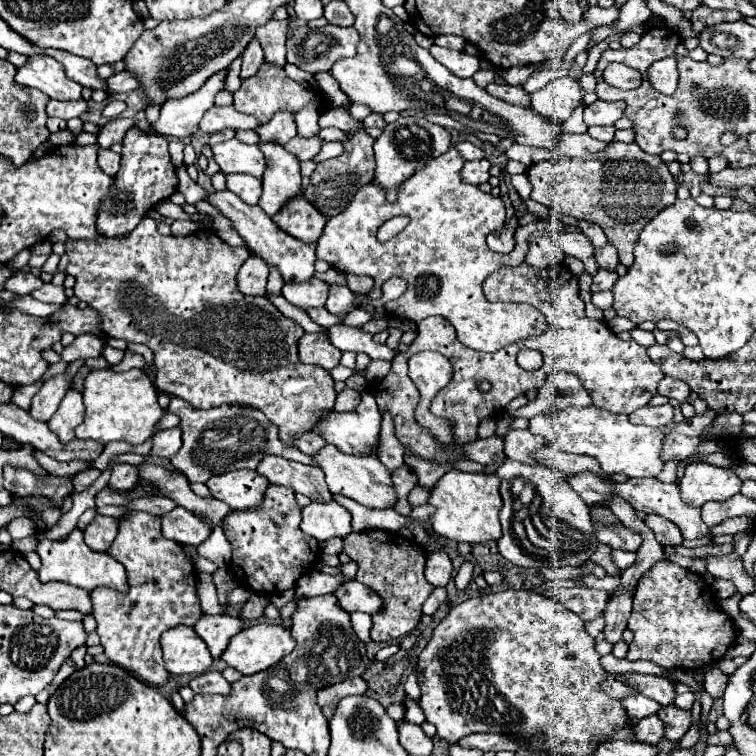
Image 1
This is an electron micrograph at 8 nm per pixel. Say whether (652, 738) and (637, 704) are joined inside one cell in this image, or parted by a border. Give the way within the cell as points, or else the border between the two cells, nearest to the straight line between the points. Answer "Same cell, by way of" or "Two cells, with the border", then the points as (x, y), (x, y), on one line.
Two cells, with the border (632, 724), (637, 724), (637, 721), (642, 720), (642, 718), (651, 715), (657, 715)

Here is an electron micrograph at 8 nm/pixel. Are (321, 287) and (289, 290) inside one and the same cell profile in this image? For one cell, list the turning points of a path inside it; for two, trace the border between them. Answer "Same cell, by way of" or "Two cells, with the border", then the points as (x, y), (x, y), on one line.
Same cell, by way of (305, 291)

